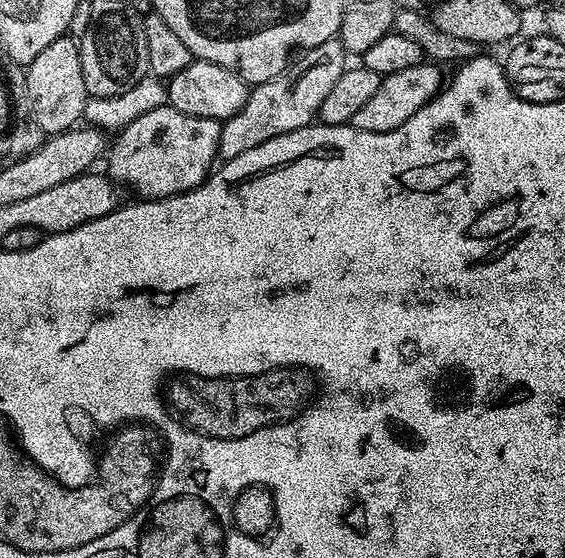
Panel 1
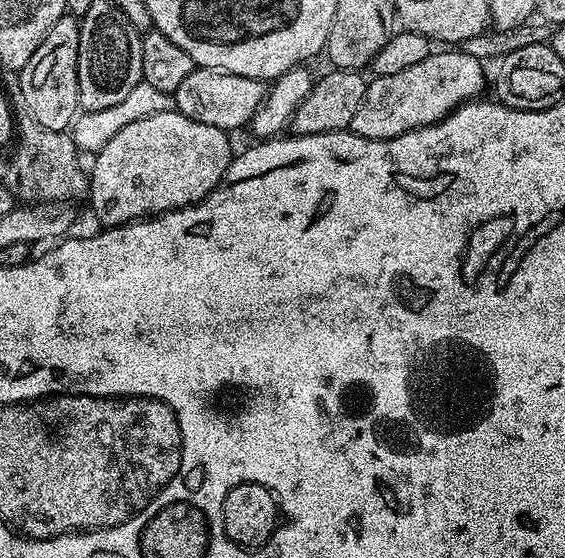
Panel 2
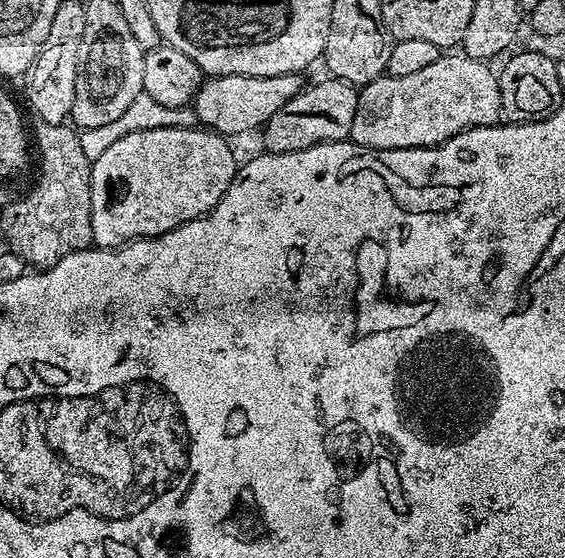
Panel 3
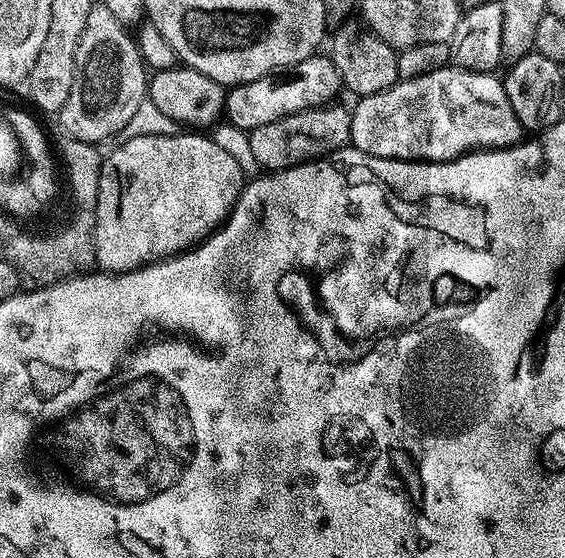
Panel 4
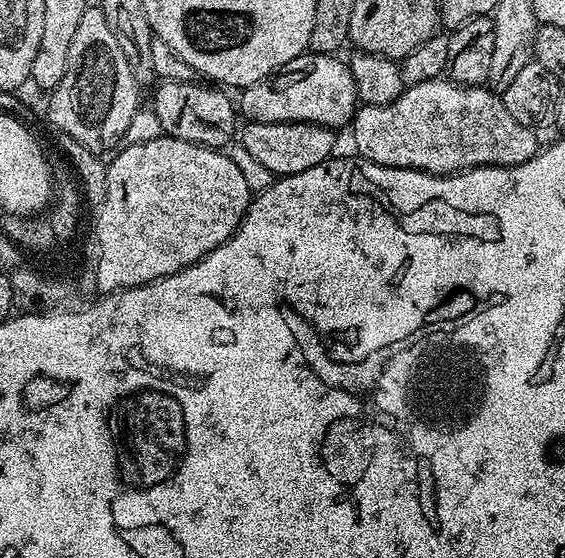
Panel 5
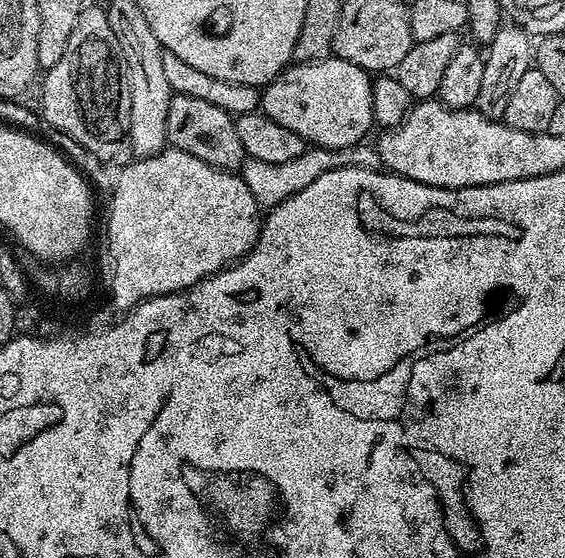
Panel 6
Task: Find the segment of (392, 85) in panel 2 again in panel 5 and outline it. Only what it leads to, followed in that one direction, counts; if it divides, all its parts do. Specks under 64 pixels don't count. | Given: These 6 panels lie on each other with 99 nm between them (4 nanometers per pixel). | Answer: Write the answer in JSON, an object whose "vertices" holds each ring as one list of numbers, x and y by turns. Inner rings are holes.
{"vertices":[[447,78,413,84,386,106,361,105,350,131,361,159,390,168,416,168,434,176,468,168,518,166,538,151,537,133,514,122,497,93,484,86,453,84]]}

